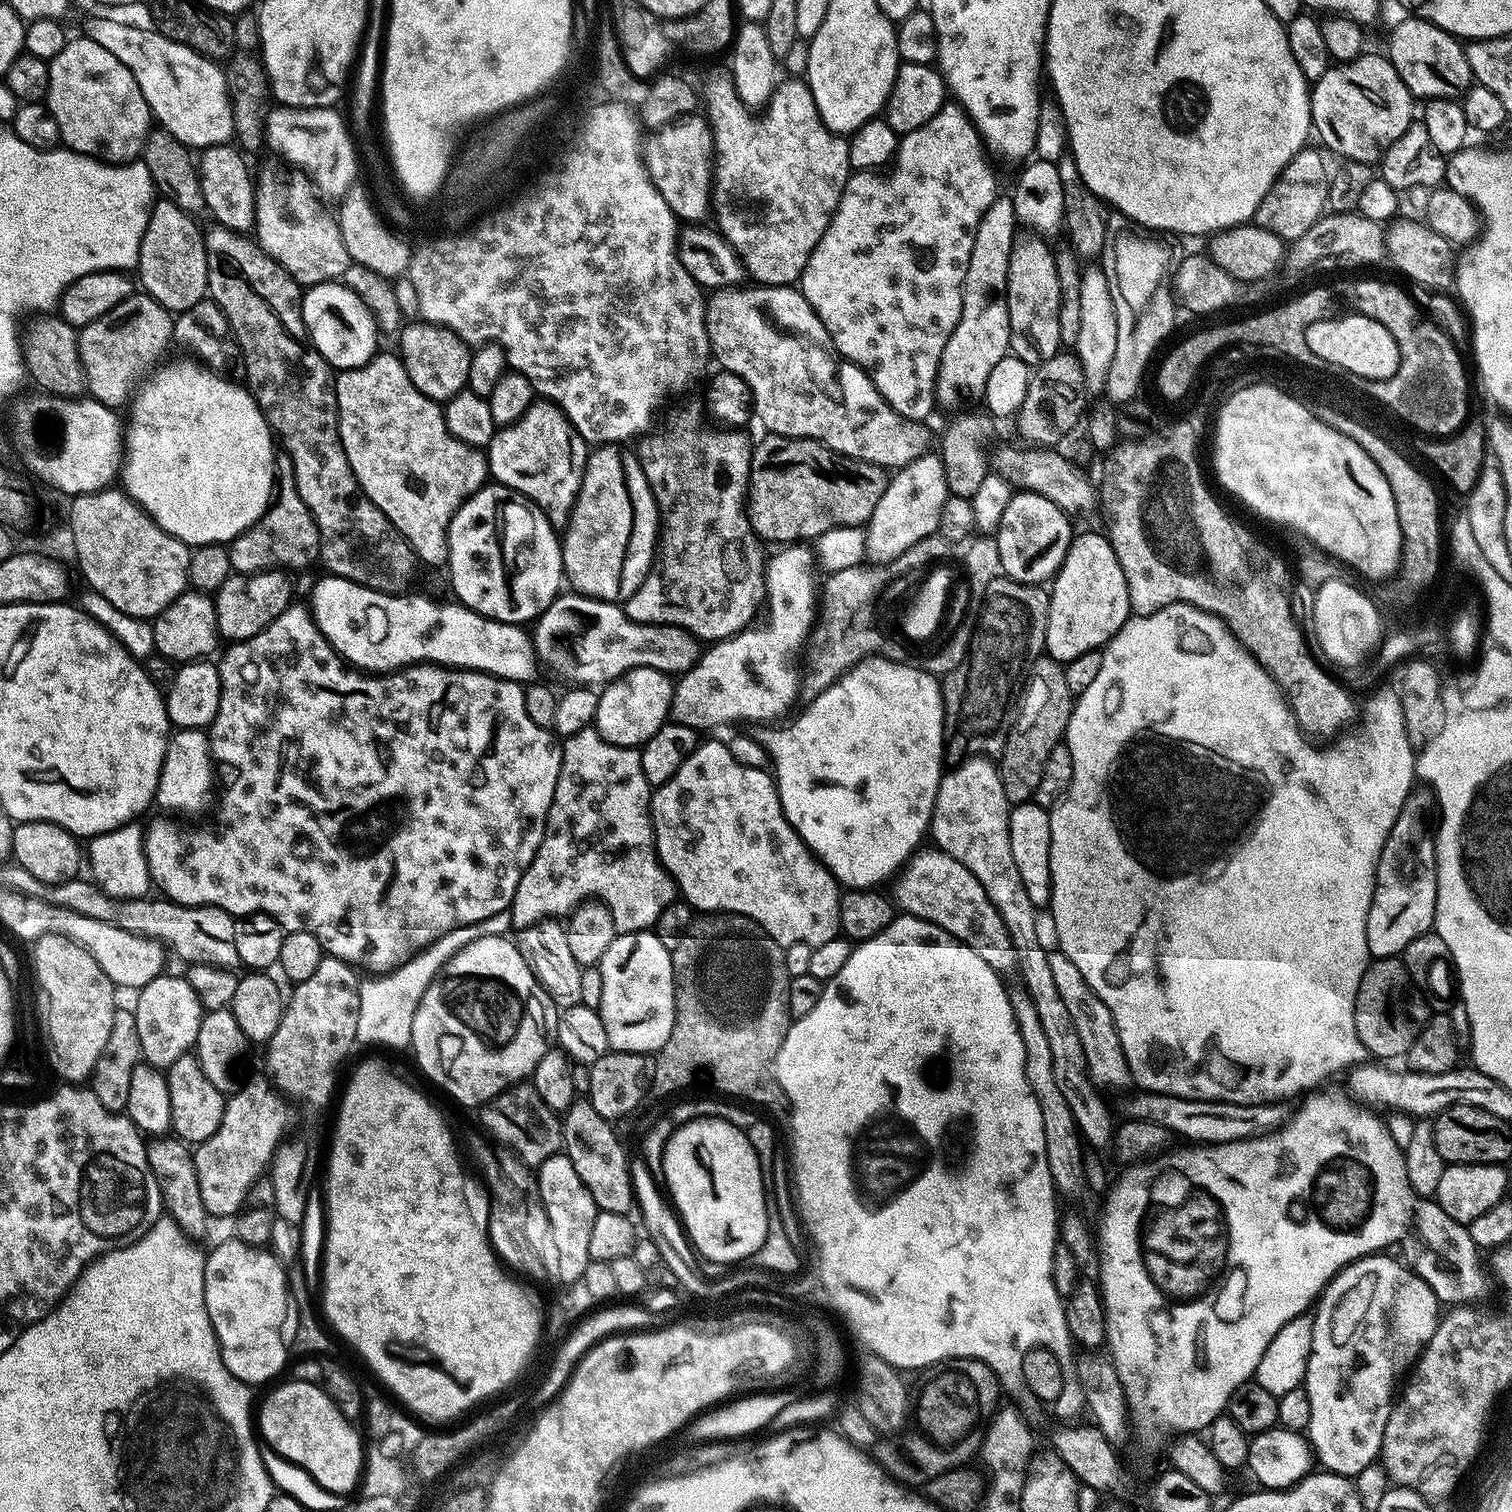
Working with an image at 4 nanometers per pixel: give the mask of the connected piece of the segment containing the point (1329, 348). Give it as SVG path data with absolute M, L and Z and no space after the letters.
M1340 314L1335 320L1314 322L1314 326L1306 330L1306 346L1318 354L1321 362L1333 364L1340 368L1341 373L1358 375L1368 380L1386 380L1394 376L1400 368L1400 345L1394 342L1390 330L1386 330L1382 322L1374 322L1374 318L1351 315Z

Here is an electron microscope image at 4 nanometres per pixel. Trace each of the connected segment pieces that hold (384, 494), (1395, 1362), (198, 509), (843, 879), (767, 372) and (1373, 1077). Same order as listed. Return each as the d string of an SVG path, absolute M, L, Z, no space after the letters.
M381 351L373 356L371 360L367 360L362 366L343 369L336 376L336 405L338 406L342 446L346 450L350 470L357 482L360 483L361 490L368 495L370 502L374 502L374 506L378 506L378 510L382 510L382 514L386 514L388 521L407 538L408 544L414 550L417 561L421 565L429 564L432 568L443 569L448 562L448 524L452 520L452 515L459 510L465 500L470 499L478 489L484 487L489 479L488 457L481 449L472 448L466 442L458 442L458 438L454 438L454 434L450 434L450 430L446 426L443 407L437 401L426 398L426 394L422 394L422 390L418 390L418 386L414 386L414 382L410 382L410 374L406 374L399 355L392 353L391 356L390 353L383 352Z
M1388 1254L1364 1256L1361 1260L1354 1260L1351 1264L1344 1265L1344 1267L1332 1277L1328 1285L1324 1287L1324 1291L1319 1297L1318 1303L1315 1305L1314 1315L1311 1317L1312 1341L1310 1342L1310 1358L1308 1359L1306 1374L1304 1375L1304 1382L1302 1385L1310 1394L1310 1426L1306 1433L1306 1439L1321 1469L1336 1472L1340 1476L1349 1478L1355 1478L1362 1470L1371 1468L1377 1463L1380 1447L1382 1446L1382 1438L1386 1430L1386 1422L1390 1418L1392 1405L1394 1403L1394 1392L1392 1396L1392 1387L1395 1386L1396 1379L1403 1374L1404 1367L1406 1367L1406 1372L1409 1366L1415 1365L1416 1361L1419 1360L1421 1352L1424 1351L1424 1347L1428 1345L1430 1338L1434 1334L1434 1330L1438 1323L1438 1317L1442 1312L1442 1305L1440 1301L1436 1299L1434 1290L1430 1290L1430 1286L1417 1274L1417 1272L1412 1271L1407 1263L1401 1262L1399 1259L1397 1259L1398 1261L1391 1260L1390 1257L1384 1255Z
M183 359L157 367L131 401L132 421L126 424L122 488L166 534L189 546L224 546L268 511L274 496L274 465L278 460L272 453L274 433L247 387L239 388L223 380L220 377L223 375L213 369Z
M871 656L868 660L855 664L822 694L811 697L810 703L812 705L797 720L788 722L788 732L769 734L769 754L776 755L771 767L774 769L776 788L780 791L782 810L792 829L800 835L800 839L811 850L813 856L828 868L829 874L836 879L837 884L848 890L872 890L877 886L884 886L880 884L886 883L892 875L893 879L912 859L921 847L920 839L929 835L932 826L932 811L942 769L945 767L944 693L941 681L925 672L923 667L916 665L915 668L912 662L899 664L884 656Z
M737 286L735 288L721 288L713 291L706 300L706 315L708 318L708 341L712 347L712 356L725 369L725 373L742 378L746 386L752 392L752 406L755 419L761 420L768 427L767 431L773 436L793 436L795 440L819 440L830 450L834 450L843 456L849 456L862 462L878 464L885 470L899 470L905 468L914 458L925 455L928 440L924 437L924 432L919 423L914 420L907 420L904 416L899 416L895 410L886 402L884 393L879 392L874 386L871 375L865 372L857 364L852 364L849 360L842 359L837 352L832 336L822 326L818 314L806 302L799 287L796 286Z
M1363 1062L1347 1073L1348 1088L1352 1091L1351 1099L1369 1109L1390 1108L1410 1114L1412 1118L1432 1118L1454 1104L1478 1106L1487 1113L1495 1114L1494 1098L1500 1096L1502 1085L1474 1066L1464 1067L1460 1066L1442 1074L1426 1074L1409 1068L1394 1070L1384 1062Z

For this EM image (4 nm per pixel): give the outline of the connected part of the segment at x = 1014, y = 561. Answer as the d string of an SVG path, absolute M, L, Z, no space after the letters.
M1027 490L1017 491L1010 498L1006 510L1002 510L1002 522L996 527L994 539L998 546L998 557L1001 559L1001 570L1009 580L1017 580L1023 584L1047 585L1056 575L1066 558L1069 546L1074 539L1073 521L1050 498L1042 498L1040 492Z

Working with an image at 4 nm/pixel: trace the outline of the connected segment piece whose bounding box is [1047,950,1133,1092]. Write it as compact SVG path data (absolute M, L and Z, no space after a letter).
M1052 950L1048 953L1047 962L1050 963L1050 970L1053 971L1054 986L1065 1003L1066 1010L1077 1027L1078 1038L1081 1039L1082 1052L1086 1057L1088 1076L1096 1088L1101 1091L1120 1090L1130 1088L1132 1075L1129 1072L1129 1064L1122 1052L1121 1039L1118 1038L1117 1028L1114 1026L1113 1015L1109 1007L1096 994L1085 978L1078 971L1078 966L1066 958L1064 952Z

